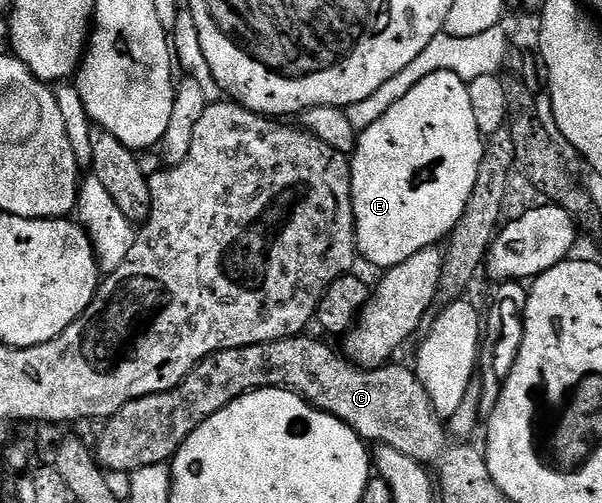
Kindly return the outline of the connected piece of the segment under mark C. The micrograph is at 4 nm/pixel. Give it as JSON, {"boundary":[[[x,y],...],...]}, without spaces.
{"boundary":[[[303,333],[290,339],[277,339],[271,343],[218,351],[194,366],[180,381],[180,385],[164,393],[152,393],[148,397],[128,401],[124,409],[120,409],[101,424],[102,432],[98,435],[98,444],[93,444],[92,447],[95,459],[107,473],[129,473],[136,469],[144,469],[148,465],[169,464],[180,445],[184,445],[184,441],[188,441],[188,437],[192,437],[195,429],[208,417],[212,417],[212,413],[220,413],[220,409],[224,409],[241,395],[260,389],[294,391],[316,410],[326,411],[332,417],[344,421],[344,425],[352,428],[370,445],[400,449],[407,453],[417,453],[419,456],[445,449],[446,439],[448,440],[447,424],[436,413],[424,385],[411,368],[409,371],[406,367],[387,365],[364,371],[343,358],[339,352],[338,356],[328,344],[321,343],[318,339],[309,339],[308,336],[309,334]]]}

